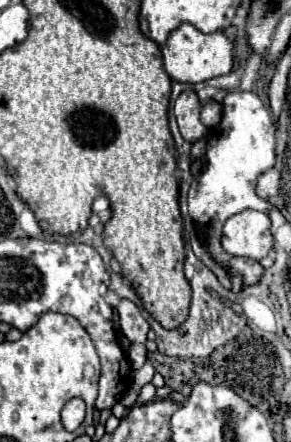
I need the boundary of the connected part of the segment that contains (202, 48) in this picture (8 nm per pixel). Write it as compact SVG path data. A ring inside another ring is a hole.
M184 23L178 29L170 31L168 41L162 45L162 57L164 57L164 69L166 73L180 83L202 83L212 77L220 77L232 71L234 63L234 45L232 41L222 33L202 33L196 27Z

